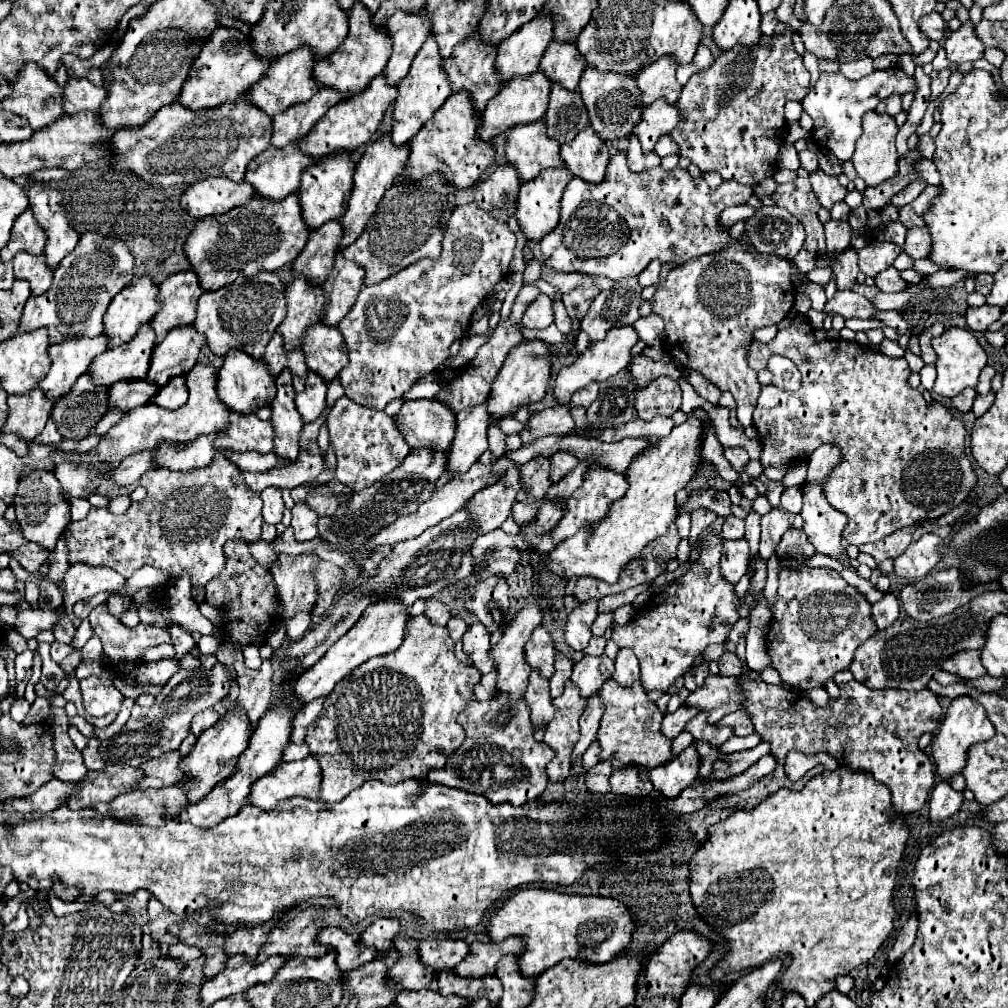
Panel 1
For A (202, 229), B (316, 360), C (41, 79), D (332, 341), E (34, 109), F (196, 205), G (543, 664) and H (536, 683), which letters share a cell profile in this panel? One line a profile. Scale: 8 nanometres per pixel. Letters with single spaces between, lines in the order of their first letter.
A
B D
C E
F
G
H

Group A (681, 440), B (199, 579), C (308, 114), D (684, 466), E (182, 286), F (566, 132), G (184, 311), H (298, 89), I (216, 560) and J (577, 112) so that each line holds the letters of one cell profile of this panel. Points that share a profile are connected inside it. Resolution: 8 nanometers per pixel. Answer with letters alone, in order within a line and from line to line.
A D
B I
C
E G
F J
H

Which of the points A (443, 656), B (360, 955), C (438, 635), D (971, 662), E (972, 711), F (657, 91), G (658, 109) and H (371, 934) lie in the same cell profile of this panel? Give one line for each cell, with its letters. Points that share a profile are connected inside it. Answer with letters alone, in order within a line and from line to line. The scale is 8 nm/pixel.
A C
B
D
E
F
G
H

